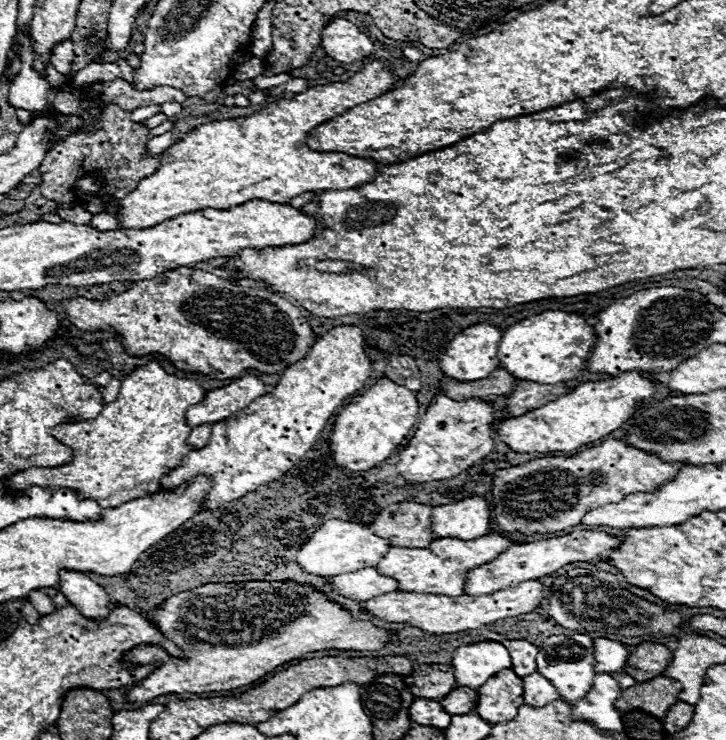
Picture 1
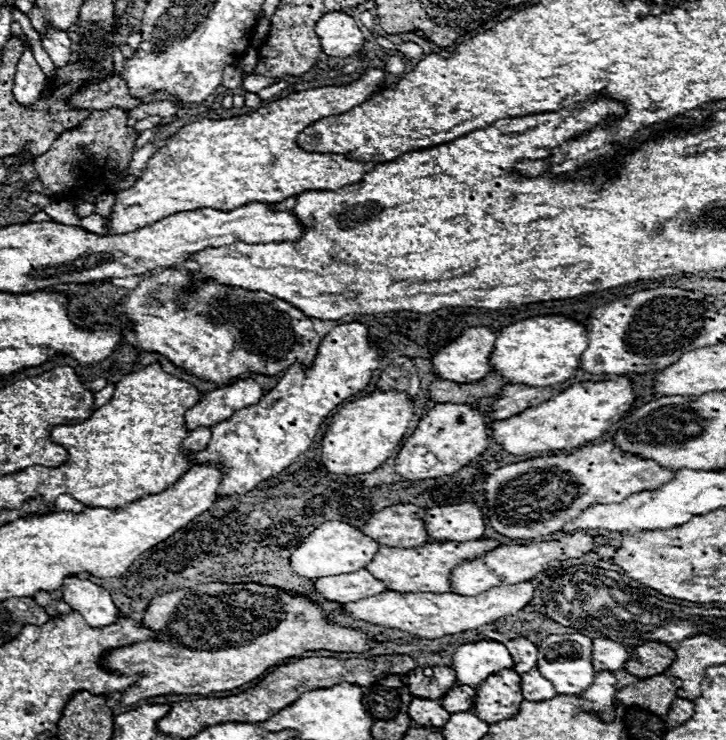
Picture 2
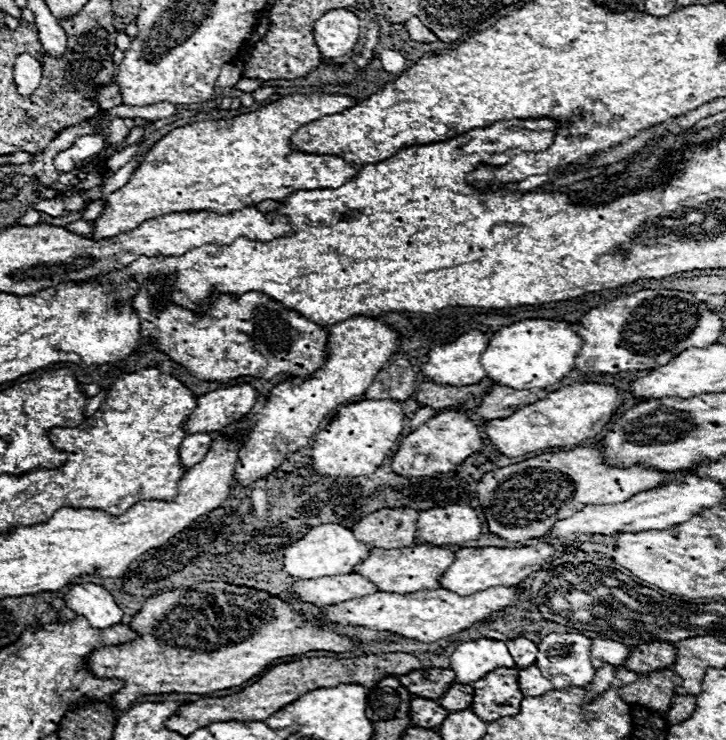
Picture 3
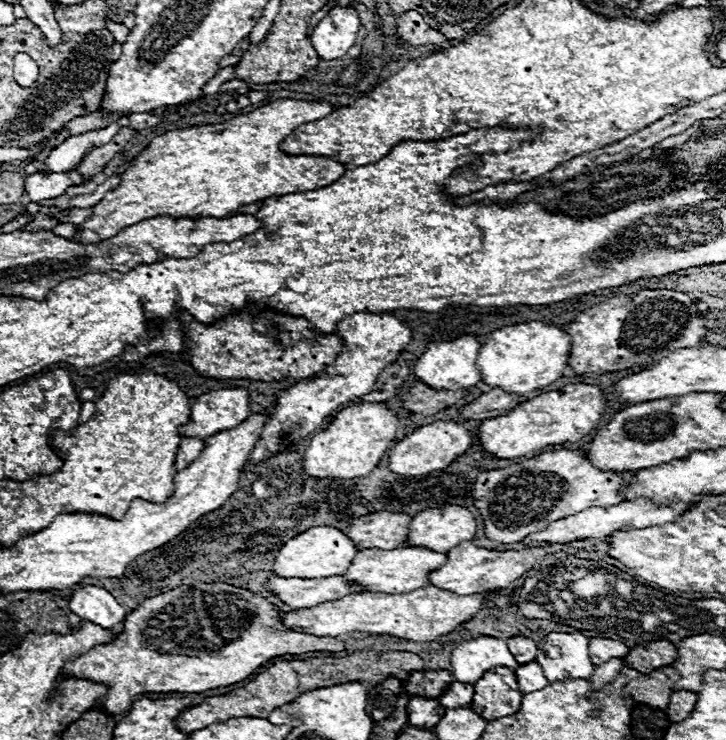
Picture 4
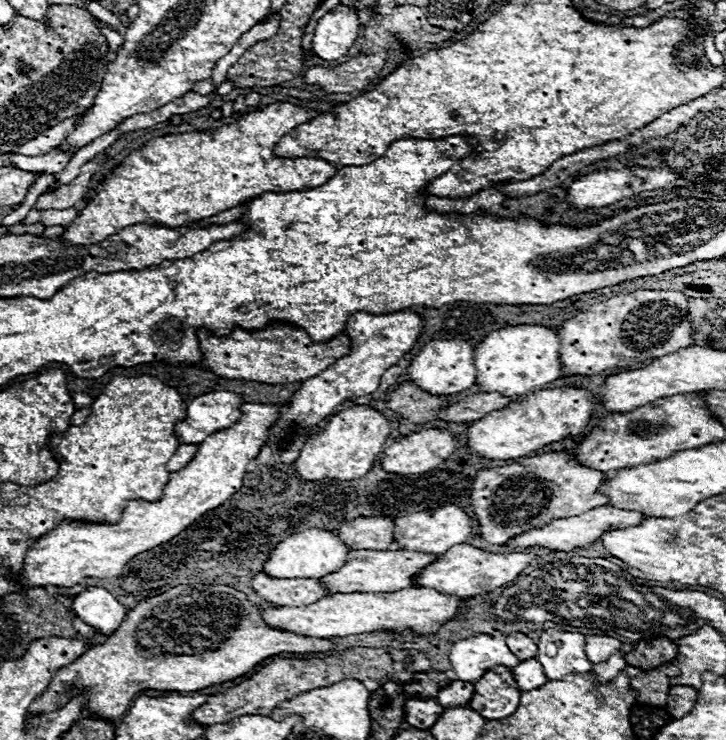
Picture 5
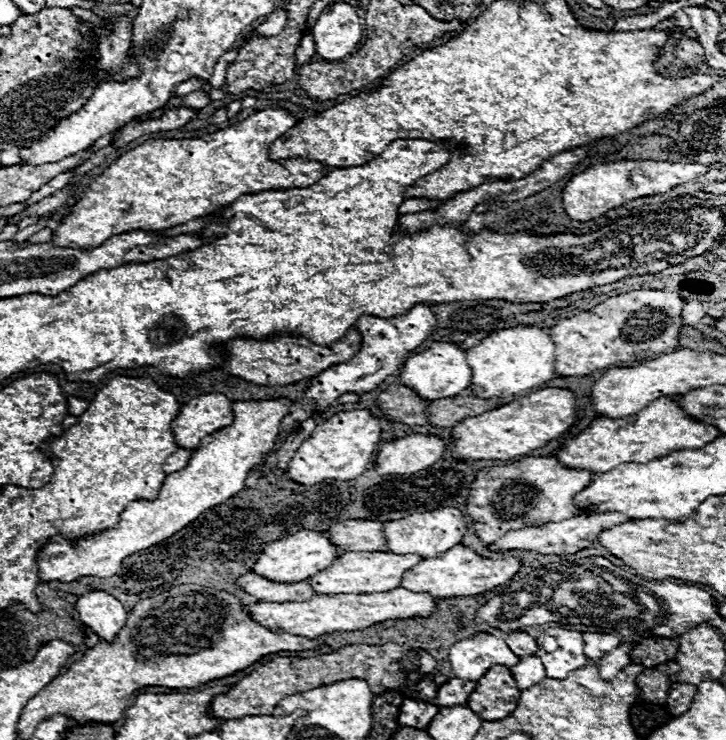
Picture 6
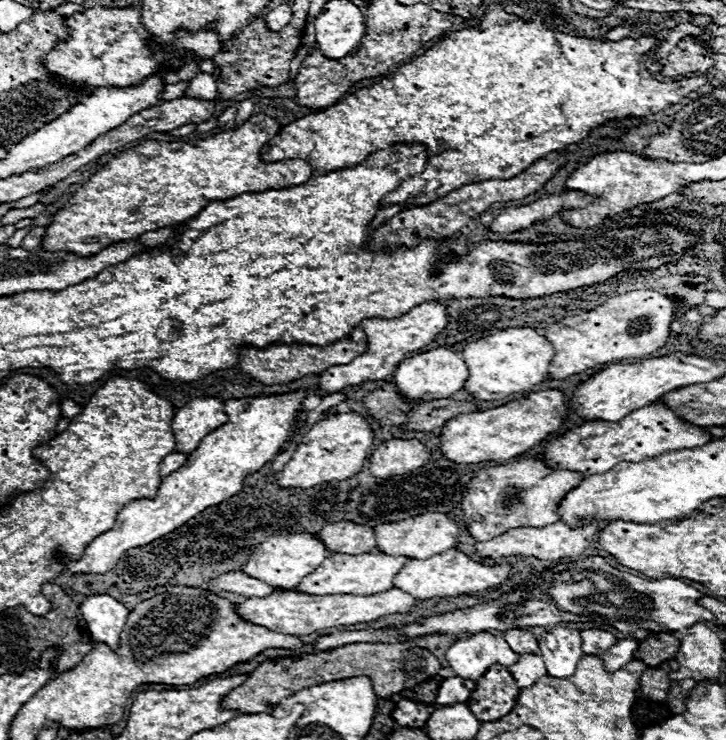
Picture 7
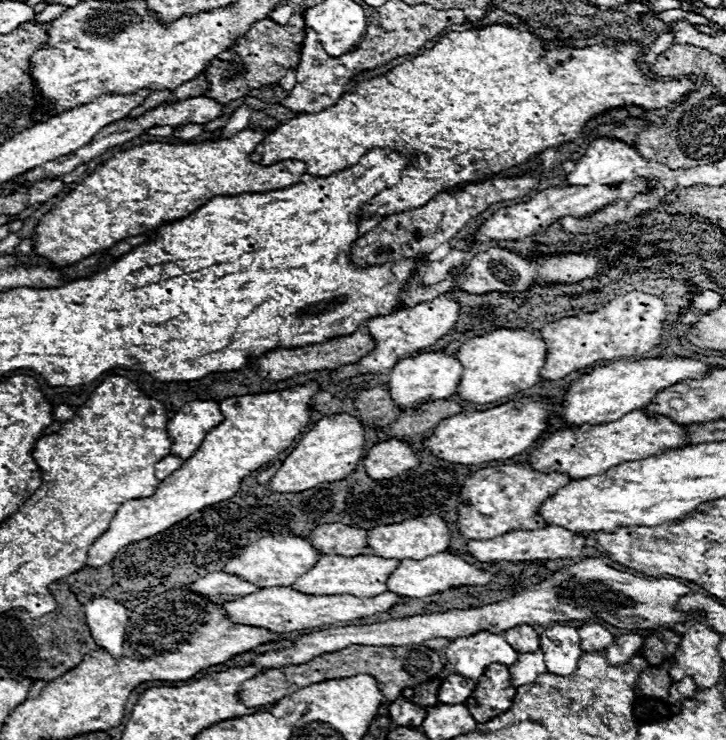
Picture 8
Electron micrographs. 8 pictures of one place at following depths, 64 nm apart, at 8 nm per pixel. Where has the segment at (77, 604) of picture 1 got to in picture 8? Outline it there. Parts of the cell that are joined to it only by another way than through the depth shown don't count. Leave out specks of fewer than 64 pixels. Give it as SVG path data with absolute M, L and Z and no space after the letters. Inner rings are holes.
M94 598L84 604L84 614L94 642L100 648L106 648L114 658L122 658L124 630L130 610L116 600Z

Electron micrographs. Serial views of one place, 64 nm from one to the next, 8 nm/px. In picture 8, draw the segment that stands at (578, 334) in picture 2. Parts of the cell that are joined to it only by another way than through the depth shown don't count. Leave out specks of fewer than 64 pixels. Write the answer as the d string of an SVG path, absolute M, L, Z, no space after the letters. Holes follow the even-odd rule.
M494 330L486 336L466 340L454 358L464 368L456 394L474 404L488 404L508 394L528 390L540 382L538 370L546 360L546 344L526 330Z

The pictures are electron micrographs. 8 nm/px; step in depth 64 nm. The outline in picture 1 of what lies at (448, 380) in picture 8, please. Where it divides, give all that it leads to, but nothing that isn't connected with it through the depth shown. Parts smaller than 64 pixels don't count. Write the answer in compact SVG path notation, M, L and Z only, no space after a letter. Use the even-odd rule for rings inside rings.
M474 324L472 328L466 328L464 332L460 332L446 348L446 352L440 356L438 364L440 370L460 382L472 382L472 380L480 380L484 376L490 376L490 372L498 370L498 342L502 338L502 330L490 324Z

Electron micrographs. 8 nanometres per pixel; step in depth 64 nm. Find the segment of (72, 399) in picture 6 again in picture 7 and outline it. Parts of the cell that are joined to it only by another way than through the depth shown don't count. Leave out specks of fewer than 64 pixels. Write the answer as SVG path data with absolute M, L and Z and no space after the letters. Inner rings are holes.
M66 399L61 401L60 410L63 418L73 418L83 410L83 406L76 404L72 400Z

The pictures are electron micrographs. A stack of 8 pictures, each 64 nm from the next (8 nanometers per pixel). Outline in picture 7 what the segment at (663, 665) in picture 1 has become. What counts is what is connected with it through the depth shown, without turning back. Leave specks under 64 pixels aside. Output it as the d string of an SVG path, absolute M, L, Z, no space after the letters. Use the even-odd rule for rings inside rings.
M660 632L656 636L648 636L640 642L640 648L636 650L634 658L646 662L648 666L658 666L664 660L674 658L678 652L678 638L674 638L670 632Z

